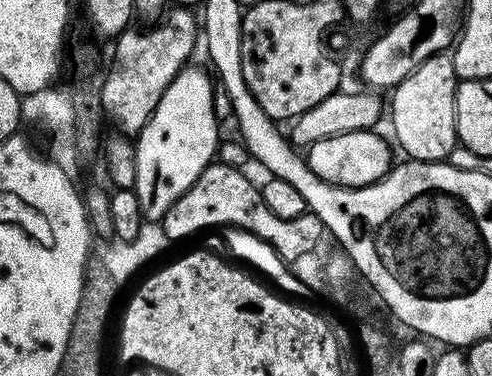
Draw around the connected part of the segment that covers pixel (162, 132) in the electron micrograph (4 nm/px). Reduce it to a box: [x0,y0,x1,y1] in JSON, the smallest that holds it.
[134,64,219,223]

